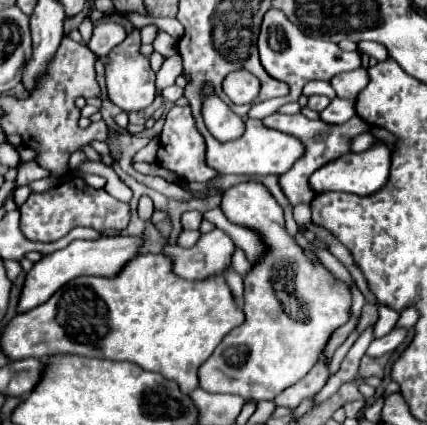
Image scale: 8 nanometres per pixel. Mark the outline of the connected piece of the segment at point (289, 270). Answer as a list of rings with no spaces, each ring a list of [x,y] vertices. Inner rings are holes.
[[[247,180],[231,186],[227,192],[223,192],[221,210],[231,222],[259,232],[265,244],[269,246],[269,252],[265,260],[261,260],[261,264],[255,264],[245,278],[245,298],[243,298],[245,322],[233,328],[223,338],[221,346],[209,356],[209,360],[201,364],[199,384],[205,392],[211,394],[235,394],[255,402],[273,400],[279,392],[301,380],[311,370],[311,366],[317,362],[319,350],[325,346],[329,336],[349,320],[351,294],[349,288],[341,280],[333,278],[323,264],[319,266],[311,264],[305,258],[303,250],[297,246],[297,242],[287,236],[287,232],[283,230],[283,210],[273,200],[271,192],[265,188],[261,180]]]

